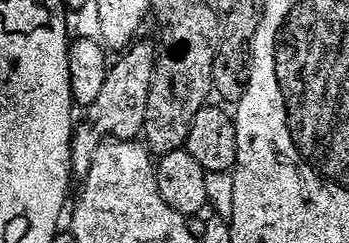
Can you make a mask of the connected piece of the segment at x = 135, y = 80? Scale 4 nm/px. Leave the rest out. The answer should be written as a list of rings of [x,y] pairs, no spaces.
[[[135,42],[122,53],[119,61],[112,63],[105,74],[101,91],[91,104],[86,105],[87,121],[74,129],[71,138],[71,167],[82,174],[89,170],[89,162],[96,144],[108,139],[134,140],[143,131],[145,102],[149,102],[149,86],[155,73],[156,49]]]

